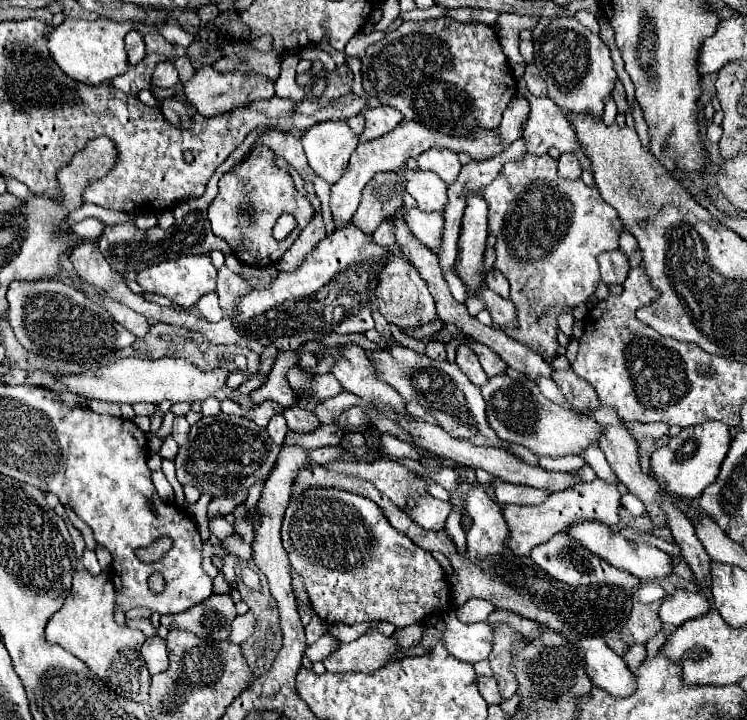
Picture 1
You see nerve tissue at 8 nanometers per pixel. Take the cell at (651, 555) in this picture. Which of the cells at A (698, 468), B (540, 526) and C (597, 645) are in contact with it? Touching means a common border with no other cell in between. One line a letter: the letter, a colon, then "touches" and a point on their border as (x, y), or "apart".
A: apart
B: touches (589, 520)
C: apart

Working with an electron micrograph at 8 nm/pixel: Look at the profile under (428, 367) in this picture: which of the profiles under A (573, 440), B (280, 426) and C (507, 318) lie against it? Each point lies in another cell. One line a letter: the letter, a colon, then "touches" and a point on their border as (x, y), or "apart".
A: touches (487, 419)
B: apart
C: apart

